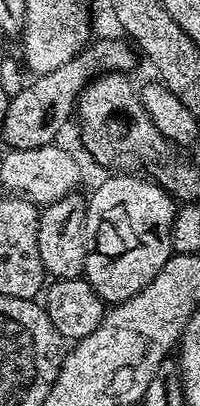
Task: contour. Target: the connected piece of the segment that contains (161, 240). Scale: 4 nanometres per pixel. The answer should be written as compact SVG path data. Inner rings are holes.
M108 175L104 182L87 198L86 219L84 220L84 242L86 259L83 278L109 306L120 305L126 299L138 295L162 271L162 267L173 256L172 224L176 218L177 202L161 185L149 181L143 175Z

